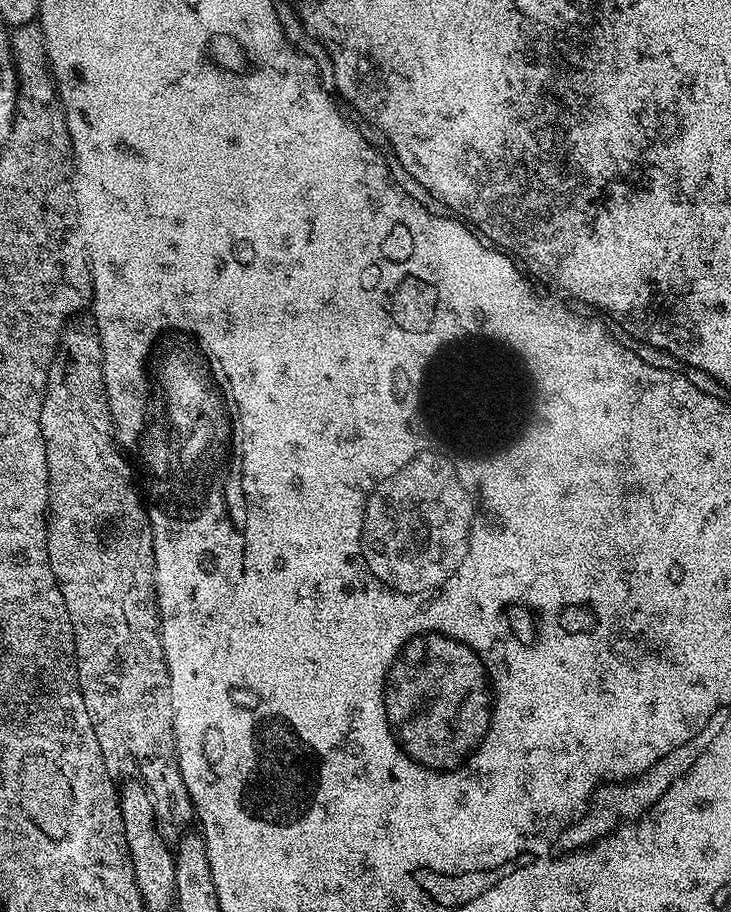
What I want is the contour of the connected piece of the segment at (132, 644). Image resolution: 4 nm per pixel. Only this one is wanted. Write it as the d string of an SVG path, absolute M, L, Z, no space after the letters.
M81 314L75 317L74 322L69 323L65 327L64 335L60 338L60 346L58 349L58 355L50 366L48 371L48 389L44 391L44 404L40 407L40 429L42 430L42 438L44 439L44 445L46 446L46 466L48 467L48 511L46 513L46 519L48 521L48 565L52 568L52 573L56 579L57 584L60 585L60 593L62 598L66 602L68 607L68 613L72 615L72 629L76 635L76 673L78 674L78 682L80 683L80 691L84 694L84 701L86 702L86 710L90 714L92 719L92 725L94 726L94 734L98 738L98 746L102 750L102 758L106 762L106 766L113 773L125 772L125 777L136 777L140 783L143 784L144 789L150 794L152 799L152 805L156 811L156 823L160 829L161 836L169 842L179 841L180 837L185 835L188 823L193 823L194 809L192 807L192 799L190 794L186 790L186 782L182 782L182 774L180 773L180 763L176 757L176 735L174 734L174 706L172 705L172 687L170 686L170 678L168 677L168 667L164 661L164 651L160 645L160 634L158 631L158 613L156 611L156 583L154 582L154 534L152 533L152 516L149 509L146 507L145 501L142 499L142 492L139 487L136 488L132 485L132 472L134 476L134 468L130 463L129 457L125 455L123 451L118 447L118 441L116 439L116 429L112 426L112 415L108 409L108 395L104 393L104 355L102 354L102 346L100 345L100 331L97 330L93 317L88 314Z

